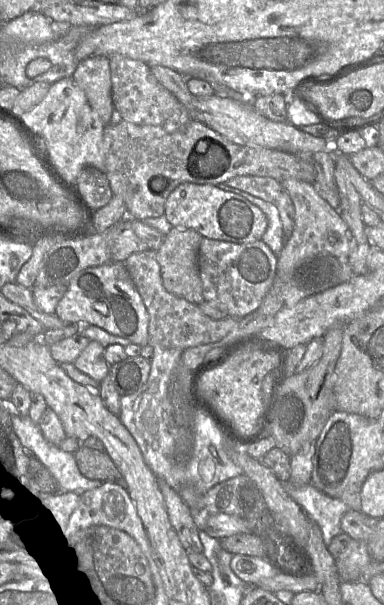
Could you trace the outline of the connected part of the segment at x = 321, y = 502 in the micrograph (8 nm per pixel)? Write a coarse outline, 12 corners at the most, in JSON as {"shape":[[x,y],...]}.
{"shape":[[282,483],[328,546],[350,507],[311,483]]}

